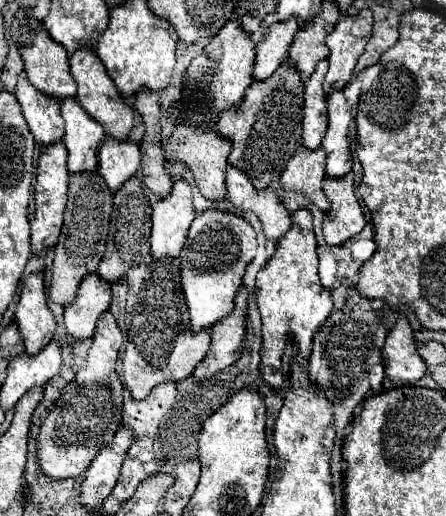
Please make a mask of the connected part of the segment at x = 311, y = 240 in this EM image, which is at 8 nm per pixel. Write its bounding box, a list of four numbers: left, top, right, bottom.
[256,210,332,372]

